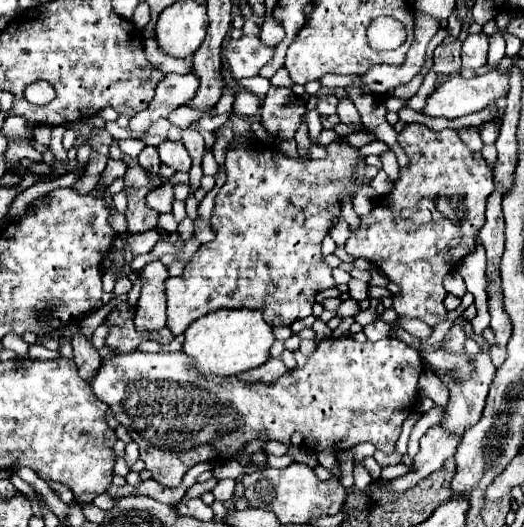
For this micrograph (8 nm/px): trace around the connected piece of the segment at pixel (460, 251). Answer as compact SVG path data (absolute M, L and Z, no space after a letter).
M410 123L398 133L398 145L408 155L410 165L400 169L400 177L398 181L394 181L390 195L378 197L374 209L368 215L360 217L360 225L350 233L344 249L352 257L364 257L374 263L390 281L400 287L400 293L392 297L392 307L398 315L416 317L428 325L436 325L446 319L446 309L442 303L446 291L442 287L442 279L464 255L474 251L474 237L484 223L486 199L494 191L494 175L486 165L482 153L470 151L454 129L434 131L426 125Z

